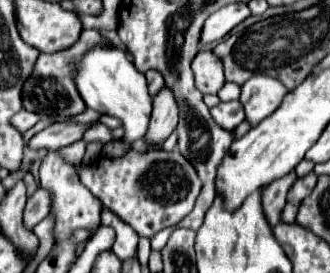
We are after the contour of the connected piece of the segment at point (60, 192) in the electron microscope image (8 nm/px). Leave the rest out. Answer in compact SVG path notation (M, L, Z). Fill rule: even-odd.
M49 152L43 158L39 178L41 178L41 188L45 188L51 194L49 216L55 218L55 228L53 228L53 240L55 242L69 240L75 230L89 230L91 234L97 232L97 228L101 226L103 204L85 186L81 186L81 182L77 182L77 174L73 174L71 164L67 164L57 152Z

